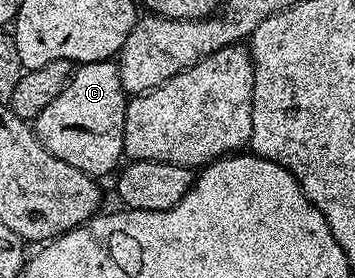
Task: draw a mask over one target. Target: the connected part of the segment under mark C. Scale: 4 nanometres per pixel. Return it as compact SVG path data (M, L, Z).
M117 61L84 62L71 73L64 92L33 119L32 129L42 147L52 156L64 160L64 164L72 164L72 168L80 168L86 174L113 175L124 158L127 101Z

